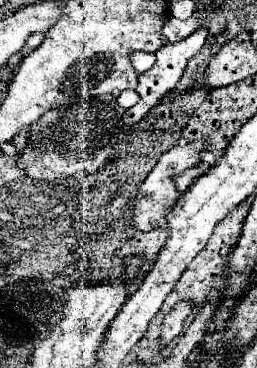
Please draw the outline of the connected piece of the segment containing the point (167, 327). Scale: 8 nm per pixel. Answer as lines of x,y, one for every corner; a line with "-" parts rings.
180,301
172,307
172,311
164,317
164,323
162,323
162,343
160,345
170,343
174,337
178,337
182,333
184,321
186,321
192,305
194,305
192,301

